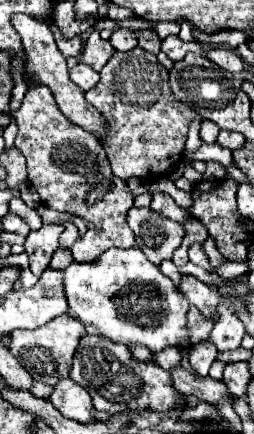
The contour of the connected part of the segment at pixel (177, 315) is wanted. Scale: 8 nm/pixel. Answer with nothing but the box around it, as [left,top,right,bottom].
[64,248,190,354]

